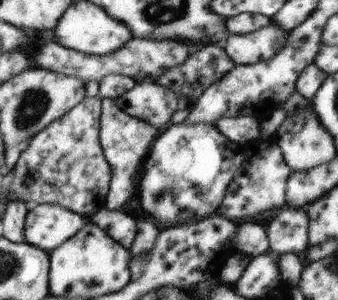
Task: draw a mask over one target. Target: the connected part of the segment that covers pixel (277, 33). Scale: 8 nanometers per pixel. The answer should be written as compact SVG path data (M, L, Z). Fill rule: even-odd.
M271 23L259 31L247 35L231 35L227 33L221 43L225 53L235 61L235 65L255 65L259 61L271 59L283 45L287 33L273 27Z

